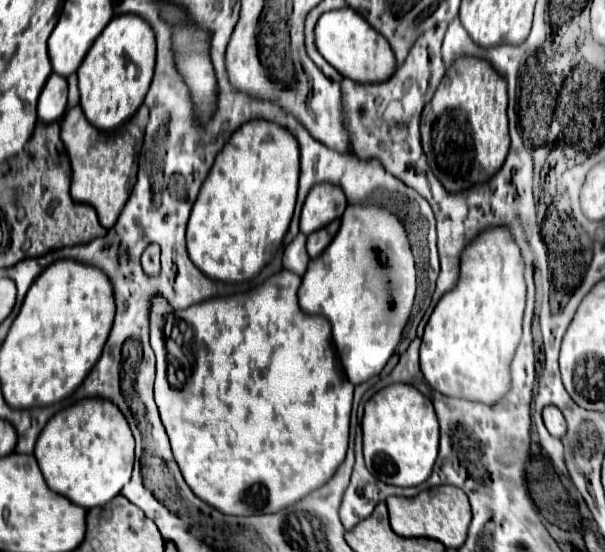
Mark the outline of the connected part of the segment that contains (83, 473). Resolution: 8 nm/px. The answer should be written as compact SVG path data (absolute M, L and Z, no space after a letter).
M82 399L46 423L36 441L34 457L54 493L64 495L78 507L94 509L110 503L130 481L134 437L116 405L106 399Z

